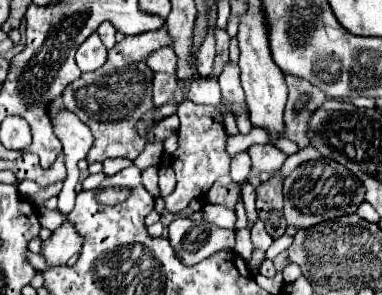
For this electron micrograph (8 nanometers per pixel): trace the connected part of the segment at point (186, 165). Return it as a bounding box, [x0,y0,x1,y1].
[163,99,235,213]

